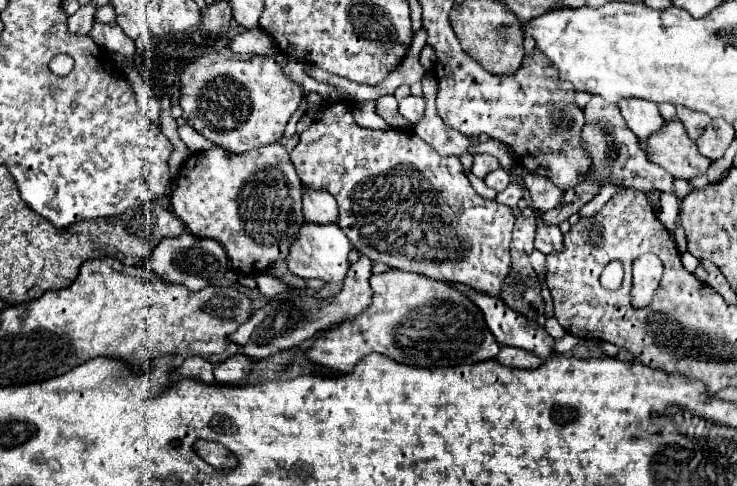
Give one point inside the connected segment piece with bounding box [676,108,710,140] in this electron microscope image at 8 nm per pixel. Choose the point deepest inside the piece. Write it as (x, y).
(694, 122)

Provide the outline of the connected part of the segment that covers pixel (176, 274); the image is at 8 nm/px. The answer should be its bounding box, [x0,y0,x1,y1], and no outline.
[148,232,228,290]

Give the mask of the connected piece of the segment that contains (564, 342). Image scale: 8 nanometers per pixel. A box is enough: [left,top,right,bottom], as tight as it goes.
[554,334,582,354]

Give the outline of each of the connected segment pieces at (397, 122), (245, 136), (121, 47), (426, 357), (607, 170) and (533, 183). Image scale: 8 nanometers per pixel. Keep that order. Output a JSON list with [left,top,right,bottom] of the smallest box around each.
[[374,96,410,130],[180,54,304,154],[90,24,134,60],[306,270,500,372],[582,96,672,192],[524,174,564,212]]

